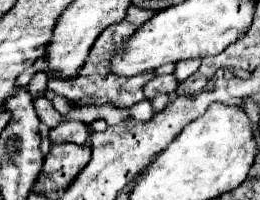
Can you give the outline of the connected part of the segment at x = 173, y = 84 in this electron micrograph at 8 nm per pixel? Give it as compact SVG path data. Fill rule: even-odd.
M167 74L167 76L157 76L153 78L151 82L147 82L147 86L143 88L145 90L145 98L155 98L157 94L173 94L179 86L179 80L173 76L173 74Z

